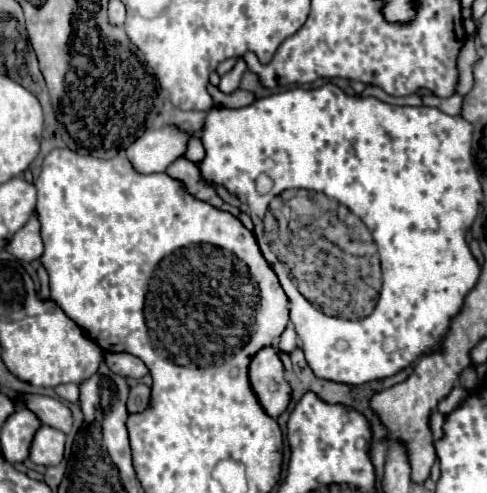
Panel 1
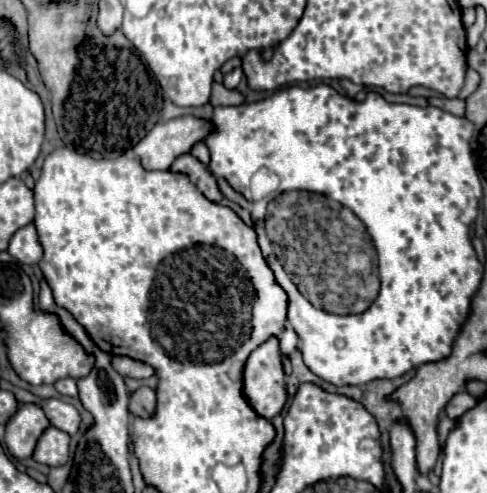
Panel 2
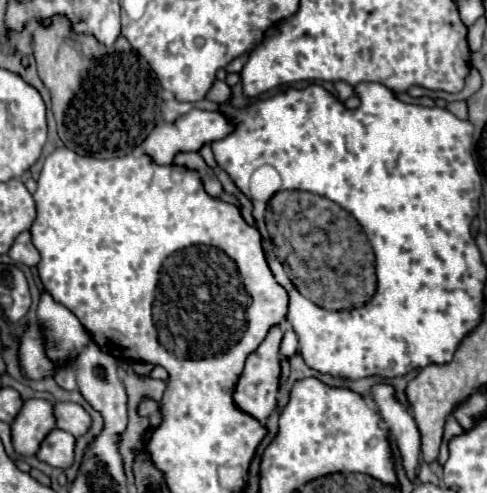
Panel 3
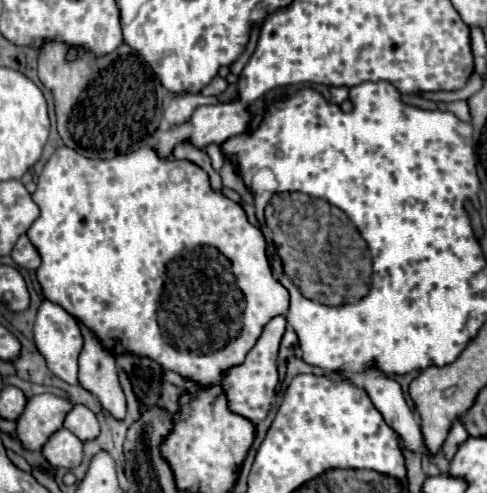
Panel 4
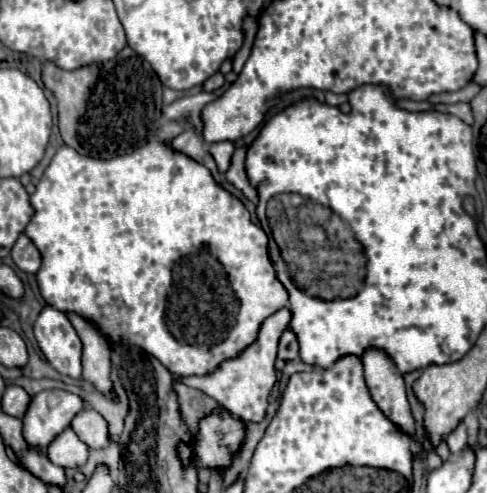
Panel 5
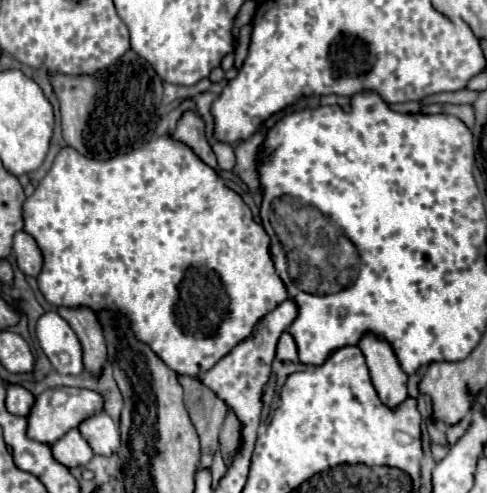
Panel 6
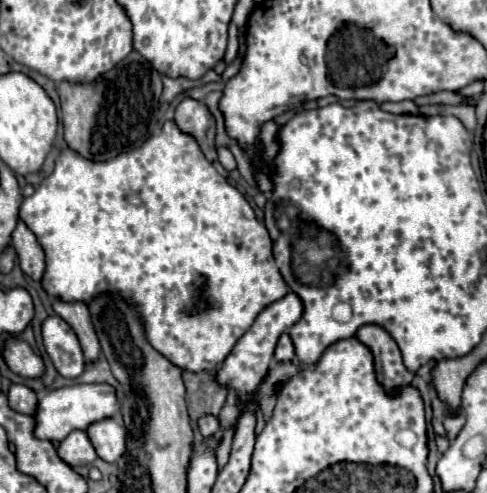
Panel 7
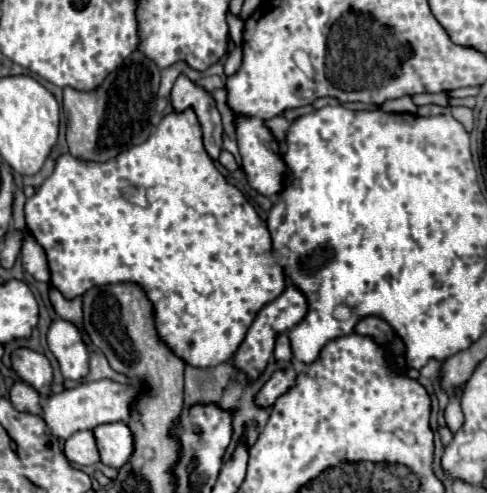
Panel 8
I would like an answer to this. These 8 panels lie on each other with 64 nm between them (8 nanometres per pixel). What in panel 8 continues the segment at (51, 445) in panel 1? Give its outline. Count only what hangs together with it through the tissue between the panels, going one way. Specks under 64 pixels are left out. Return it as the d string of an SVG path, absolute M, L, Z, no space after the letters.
M82 430L82 432L72 434L64 442L64 456L78 466L96 464L100 460L100 456L98 456L98 448L96 448L92 430Z

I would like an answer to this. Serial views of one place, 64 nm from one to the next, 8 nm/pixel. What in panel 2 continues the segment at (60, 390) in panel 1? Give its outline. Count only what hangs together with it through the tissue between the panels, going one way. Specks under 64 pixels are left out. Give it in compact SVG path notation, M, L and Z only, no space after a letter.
M66 378L66 380L58 380L54 384L54 388L62 394L62 396L78 396L78 388L76 388L76 380Z

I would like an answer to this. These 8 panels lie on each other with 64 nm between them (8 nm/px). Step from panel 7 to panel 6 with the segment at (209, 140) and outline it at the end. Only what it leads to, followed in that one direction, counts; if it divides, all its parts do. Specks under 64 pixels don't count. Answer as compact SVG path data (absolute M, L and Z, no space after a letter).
M186 112L182 116L182 120L178 122L178 128L174 130L172 138L176 142L182 142L188 148L192 148L202 162L206 162L210 168L220 172L218 164L216 164L216 156L214 156L214 152L212 152L212 148L206 140L206 134L204 134L204 122L198 118L196 112Z

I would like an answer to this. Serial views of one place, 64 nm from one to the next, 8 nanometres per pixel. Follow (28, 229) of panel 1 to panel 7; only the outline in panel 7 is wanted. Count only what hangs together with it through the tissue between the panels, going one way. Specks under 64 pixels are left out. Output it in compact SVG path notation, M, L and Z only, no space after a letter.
M18 224L12 234L12 246L18 254L20 268L34 280L40 280L44 274L44 250L38 244L36 236L26 228L26 224Z

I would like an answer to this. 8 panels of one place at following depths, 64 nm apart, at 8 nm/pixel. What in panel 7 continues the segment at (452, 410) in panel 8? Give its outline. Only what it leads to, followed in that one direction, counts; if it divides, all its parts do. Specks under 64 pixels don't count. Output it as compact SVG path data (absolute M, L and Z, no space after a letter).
M458 414L458 416L446 416L446 420L444 420L446 438L452 442L452 440L458 436L458 432L464 428L464 424L466 424L466 416L464 416L464 414Z

